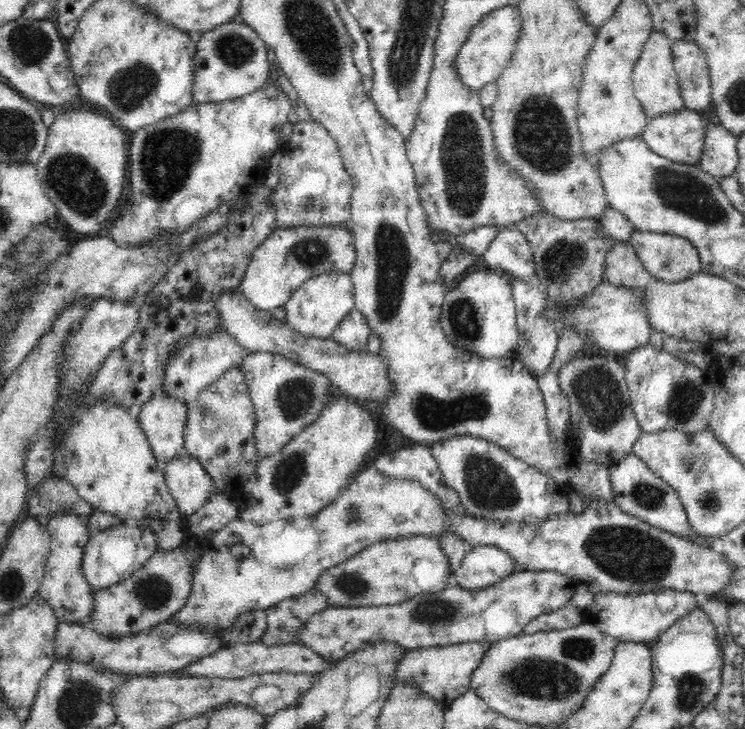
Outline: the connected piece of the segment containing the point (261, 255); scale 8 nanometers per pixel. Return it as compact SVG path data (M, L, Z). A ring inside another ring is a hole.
M346 224L278 228L253 252L240 292L254 307L270 312L284 307L306 280L329 272L349 274L355 262L353 234Z

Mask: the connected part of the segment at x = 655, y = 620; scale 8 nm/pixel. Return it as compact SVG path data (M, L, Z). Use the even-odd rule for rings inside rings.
M662 588L656 592L638 594L618 594L617 592L594 594L592 606L582 614L583 622L595 624L602 632L619 641L650 644L694 608L696 608L695 594L688 591L678 592L674 588Z

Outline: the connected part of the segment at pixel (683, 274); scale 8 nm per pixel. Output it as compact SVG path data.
M634 231L629 243L635 248L640 262L645 269L658 280L666 283L686 280L701 271L701 258L697 248L685 238L652 231Z

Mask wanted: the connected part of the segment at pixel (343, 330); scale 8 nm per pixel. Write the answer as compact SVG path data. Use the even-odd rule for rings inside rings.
M352 308L330 338L348 349L348 351L364 352L371 332L372 329L368 327L366 317L358 311L358 308Z

